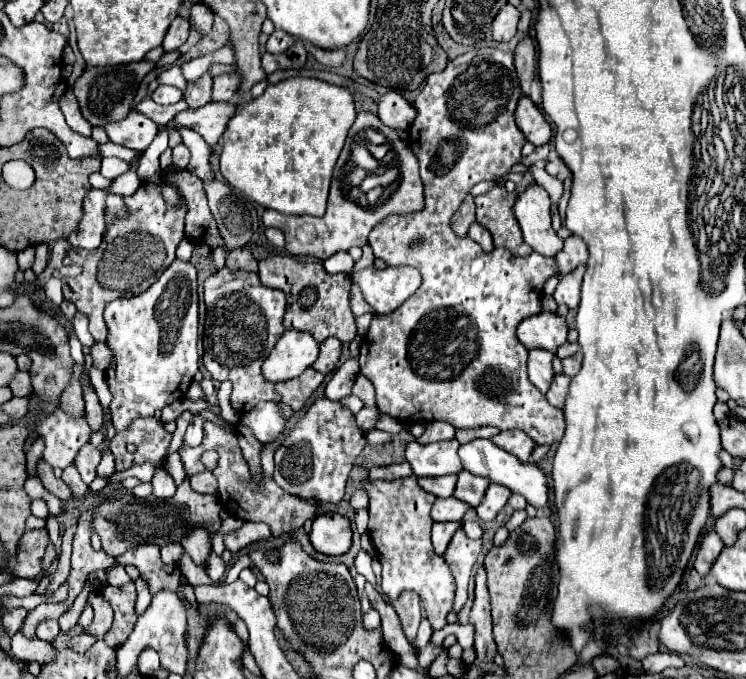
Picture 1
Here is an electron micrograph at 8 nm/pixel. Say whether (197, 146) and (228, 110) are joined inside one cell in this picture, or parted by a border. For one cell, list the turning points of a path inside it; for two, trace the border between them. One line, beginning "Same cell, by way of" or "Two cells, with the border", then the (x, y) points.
Two cells, with the border (173, 120), (178, 126), (198, 132), (204, 138), (204, 142), (213, 149)

